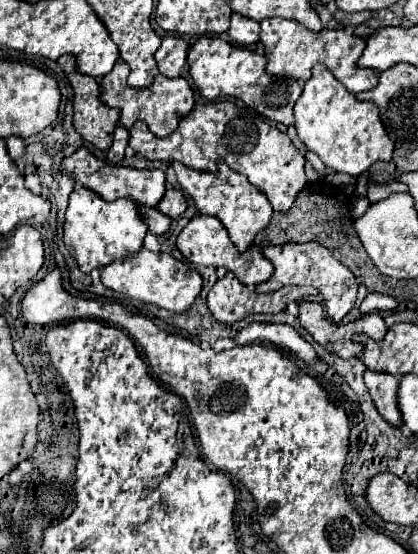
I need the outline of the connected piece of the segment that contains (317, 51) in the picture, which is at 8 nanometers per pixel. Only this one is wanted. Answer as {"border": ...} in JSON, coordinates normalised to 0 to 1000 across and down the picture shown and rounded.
{"border":[[[648,31],[648,34],[624,38],[624,78],[634,81],[634,103],[644,106],[644,114],[639,114],[644,135],[701,139],[701,143],[730,150],[744,139],[749,117],[773,114],[792,132],[801,132],[801,139],[840,168],[892,161],[902,153],[902,132],[892,125],[868,125],[854,117],[854,106],[864,103],[864,96],[873,88],[873,70],[864,70],[854,63],[835,63],[811,52],[806,56],[773,52],[763,60],[749,60],[711,38]]]}

